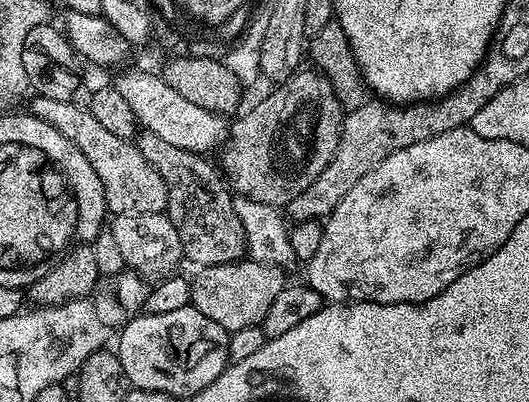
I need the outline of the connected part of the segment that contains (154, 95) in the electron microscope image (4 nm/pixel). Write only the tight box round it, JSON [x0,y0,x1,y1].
[117,71,229,153]

